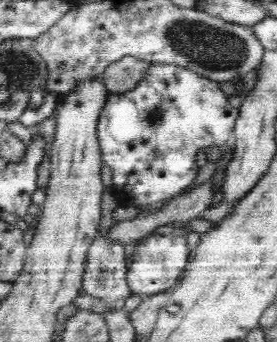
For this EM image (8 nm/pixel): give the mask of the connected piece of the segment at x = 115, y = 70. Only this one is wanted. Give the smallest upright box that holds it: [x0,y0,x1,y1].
[101,58,148,93]

